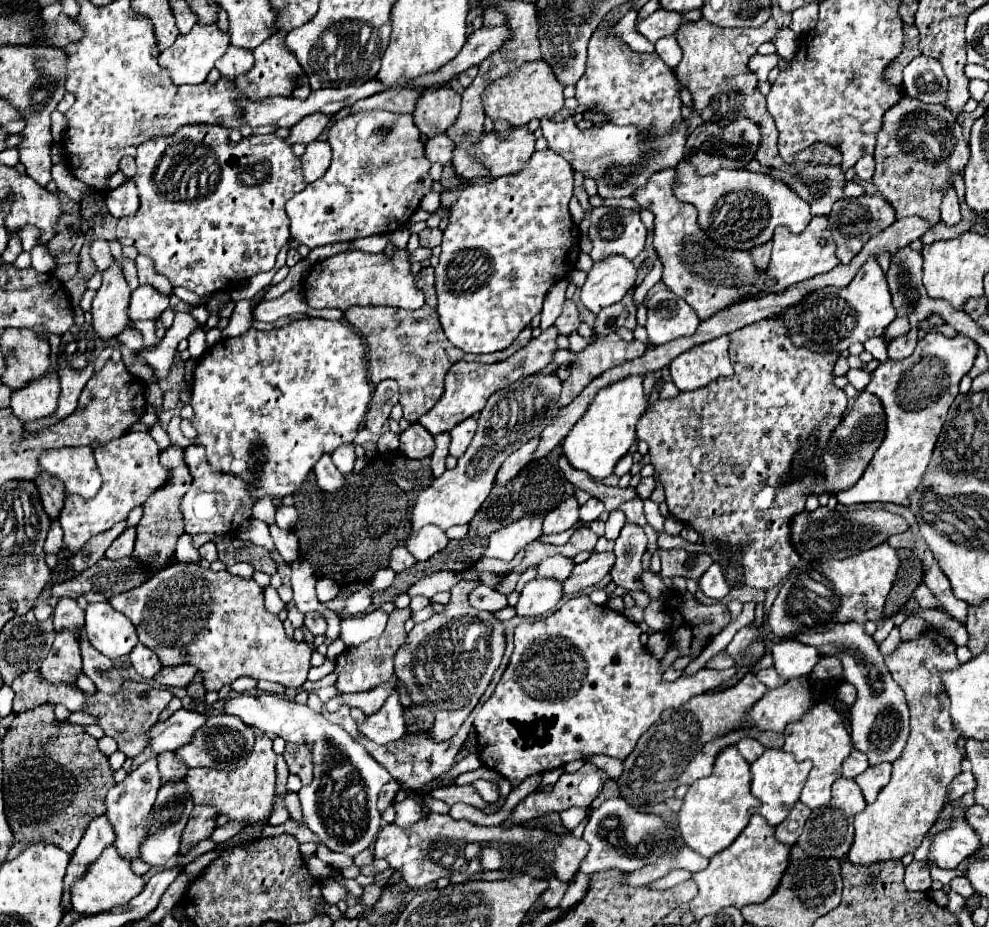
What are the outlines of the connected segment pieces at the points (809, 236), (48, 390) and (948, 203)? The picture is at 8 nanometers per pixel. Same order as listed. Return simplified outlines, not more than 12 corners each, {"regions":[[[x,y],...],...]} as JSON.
{"regions":[[[828,217],[800,235],[776,227],[760,295],[828,273],[840,263]],[[56,355],[52,373],[12,391],[10,407],[20,421],[54,413],[60,393]],[[950,185],[944,191],[940,215],[946,225],[956,225],[960,205],[956,189]]]}

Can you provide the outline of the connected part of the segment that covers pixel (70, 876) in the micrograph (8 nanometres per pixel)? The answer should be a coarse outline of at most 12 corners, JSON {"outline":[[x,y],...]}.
{"outline":[[108,817],[88,825],[72,853],[64,877],[64,905],[70,909],[70,885],[82,877],[116,833]]}

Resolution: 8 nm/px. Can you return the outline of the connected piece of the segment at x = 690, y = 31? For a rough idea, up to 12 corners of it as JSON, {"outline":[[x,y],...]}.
{"outline":[[686,23],[674,69],[704,123],[760,127],[756,161],[780,167],[776,125],[748,69],[778,35]]}

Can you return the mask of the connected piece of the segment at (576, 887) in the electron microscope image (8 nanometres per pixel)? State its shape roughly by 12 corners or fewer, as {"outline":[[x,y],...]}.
{"outline":[[578,873],[570,881],[558,909],[577,905],[588,890],[590,875]]}

